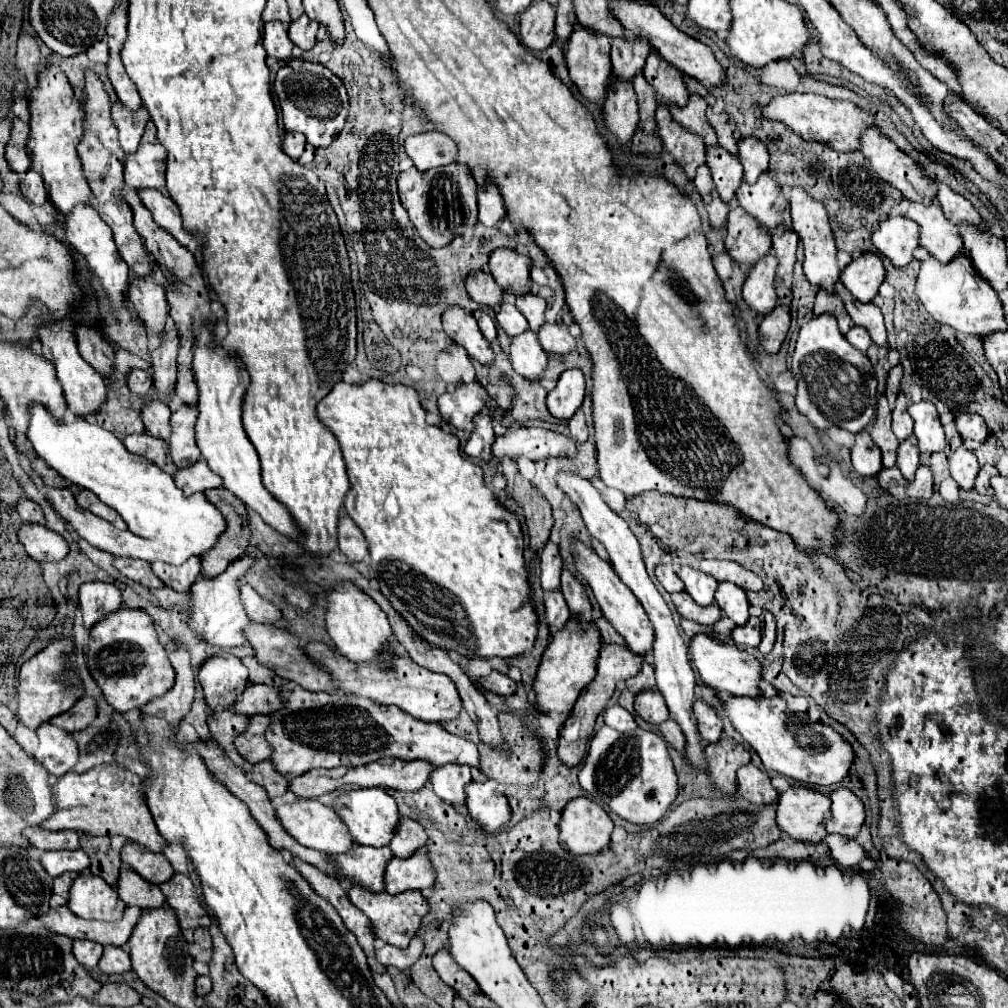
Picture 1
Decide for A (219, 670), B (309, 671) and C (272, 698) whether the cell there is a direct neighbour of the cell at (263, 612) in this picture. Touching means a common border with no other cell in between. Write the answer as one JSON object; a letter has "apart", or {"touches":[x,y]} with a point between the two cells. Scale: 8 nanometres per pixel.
{"A":"apart","B":{"touches":[263,623]},"C":"apart"}

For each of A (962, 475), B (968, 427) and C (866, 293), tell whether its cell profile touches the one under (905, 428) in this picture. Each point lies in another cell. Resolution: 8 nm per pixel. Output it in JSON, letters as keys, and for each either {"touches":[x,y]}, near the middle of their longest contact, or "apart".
{"A":"apart","B":"apart","C":"apart"}

